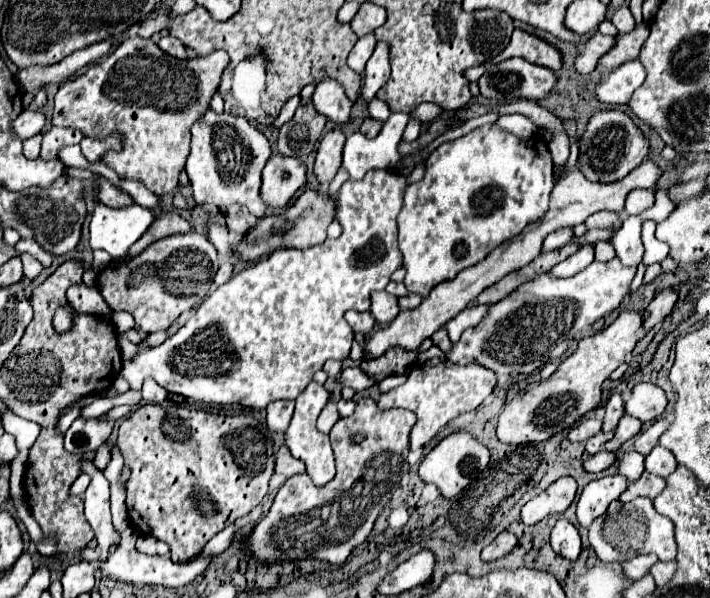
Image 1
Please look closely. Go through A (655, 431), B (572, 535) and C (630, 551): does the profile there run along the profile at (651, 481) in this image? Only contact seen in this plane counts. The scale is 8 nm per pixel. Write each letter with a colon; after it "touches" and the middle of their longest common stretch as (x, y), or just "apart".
A: apart
B: apart
C: touches (636, 498)

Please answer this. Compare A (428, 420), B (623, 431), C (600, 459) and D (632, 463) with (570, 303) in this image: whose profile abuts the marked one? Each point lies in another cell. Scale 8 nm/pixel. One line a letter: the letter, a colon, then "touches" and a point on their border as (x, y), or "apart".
A: touches (470, 361)
B: apart
C: apart
D: apart

